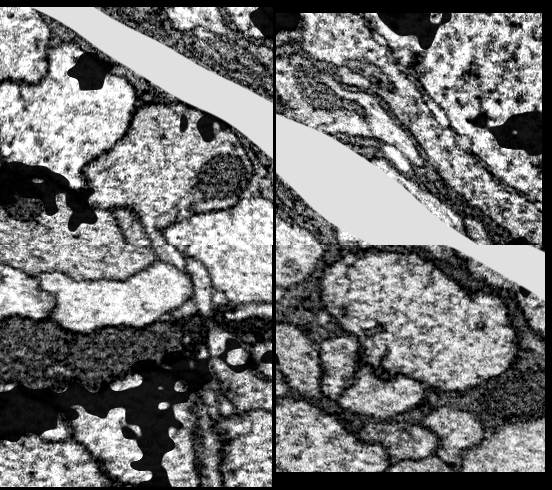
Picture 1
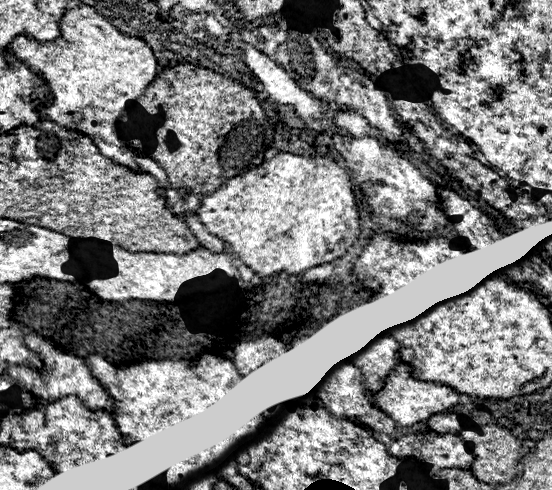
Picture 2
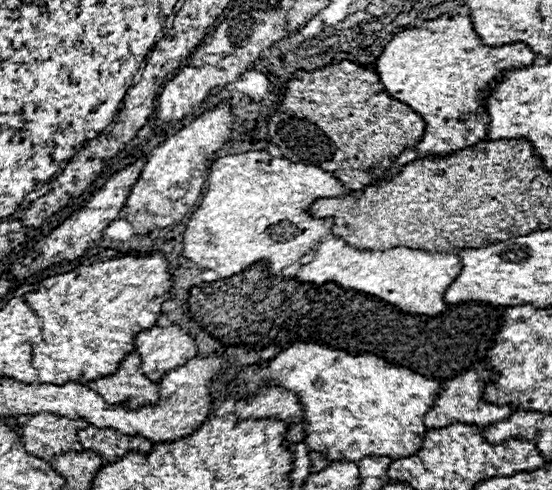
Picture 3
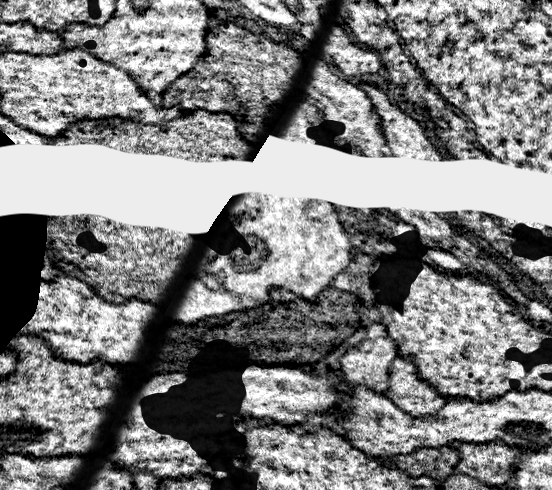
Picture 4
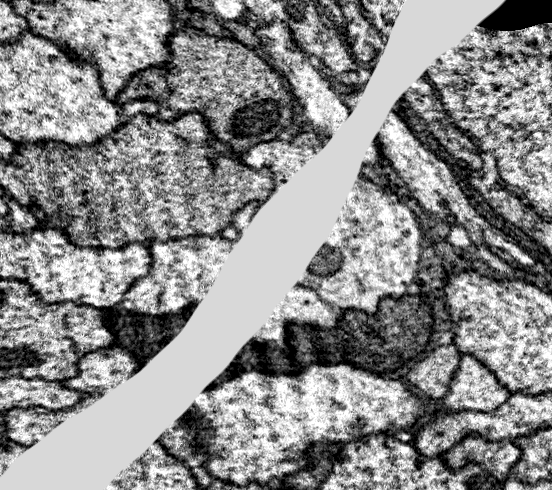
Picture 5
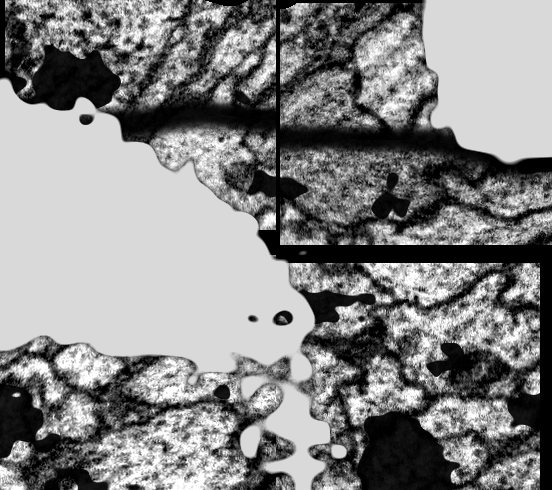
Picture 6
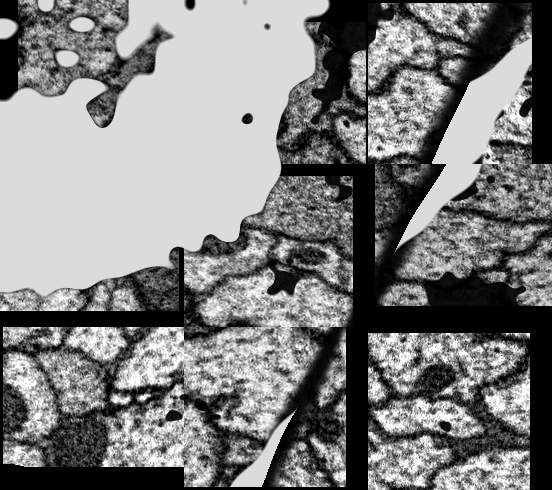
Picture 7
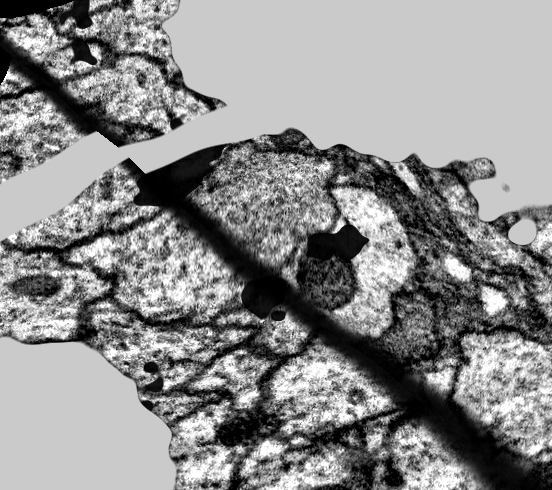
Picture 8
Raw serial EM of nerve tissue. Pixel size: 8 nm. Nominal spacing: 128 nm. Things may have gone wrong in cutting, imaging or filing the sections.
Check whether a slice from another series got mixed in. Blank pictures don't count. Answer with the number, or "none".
none

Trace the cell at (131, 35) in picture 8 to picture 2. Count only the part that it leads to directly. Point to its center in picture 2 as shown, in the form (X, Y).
(95, 69)

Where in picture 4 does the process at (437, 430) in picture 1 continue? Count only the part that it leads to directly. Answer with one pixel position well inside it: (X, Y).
(494, 463)

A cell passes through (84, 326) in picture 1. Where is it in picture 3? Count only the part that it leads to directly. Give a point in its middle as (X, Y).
(411, 278)

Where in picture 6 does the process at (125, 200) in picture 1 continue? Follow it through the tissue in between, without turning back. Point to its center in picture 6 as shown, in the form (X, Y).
(314, 113)

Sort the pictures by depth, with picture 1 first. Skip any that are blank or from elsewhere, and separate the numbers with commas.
1, 2, 3, 4, 5, 6, 7, 8

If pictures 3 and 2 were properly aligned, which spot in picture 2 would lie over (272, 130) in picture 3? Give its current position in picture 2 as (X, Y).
(279, 123)

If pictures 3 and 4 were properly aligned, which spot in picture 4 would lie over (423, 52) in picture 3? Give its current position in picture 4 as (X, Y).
(148, 23)

